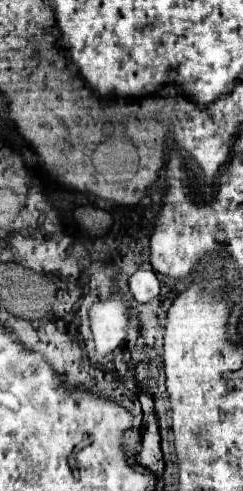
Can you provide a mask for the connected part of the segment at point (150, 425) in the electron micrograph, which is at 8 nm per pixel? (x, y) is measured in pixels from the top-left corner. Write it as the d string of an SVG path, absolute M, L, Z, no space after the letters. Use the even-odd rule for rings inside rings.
M140 390L138 400L144 410L144 422L142 422L142 450L138 454L138 464L144 468L150 468L154 472L164 470L164 458L160 450L160 432L158 432L158 418L154 412L154 398L152 394Z

